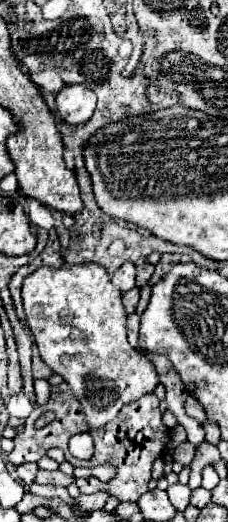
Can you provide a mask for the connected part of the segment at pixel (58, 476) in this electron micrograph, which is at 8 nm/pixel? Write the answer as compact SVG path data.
M38 469L38 475L36 475L34 483L40 483L40 485L62 485L62 487L68 487L70 483L74 483L74 477L68 477L68 475L64 475L62 471L42 471L42 469Z

